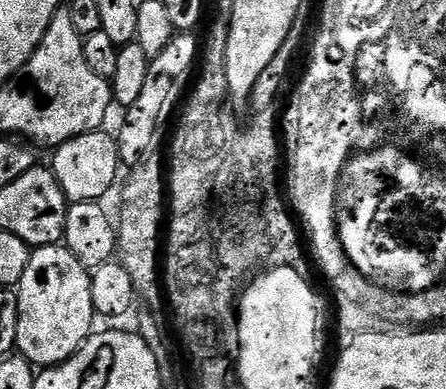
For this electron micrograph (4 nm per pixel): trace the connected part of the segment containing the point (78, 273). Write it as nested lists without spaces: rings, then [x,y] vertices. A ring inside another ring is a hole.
[[[51,244],[35,249],[26,266],[26,274],[22,274],[16,297],[18,298],[18,338],[16,352],[26,357],[37,369],[54,368],[66,362],[93,335],[92,320],[96,316],[94,302],[90,298],[89,269],[74,258],[74,254],[63,244]]]

